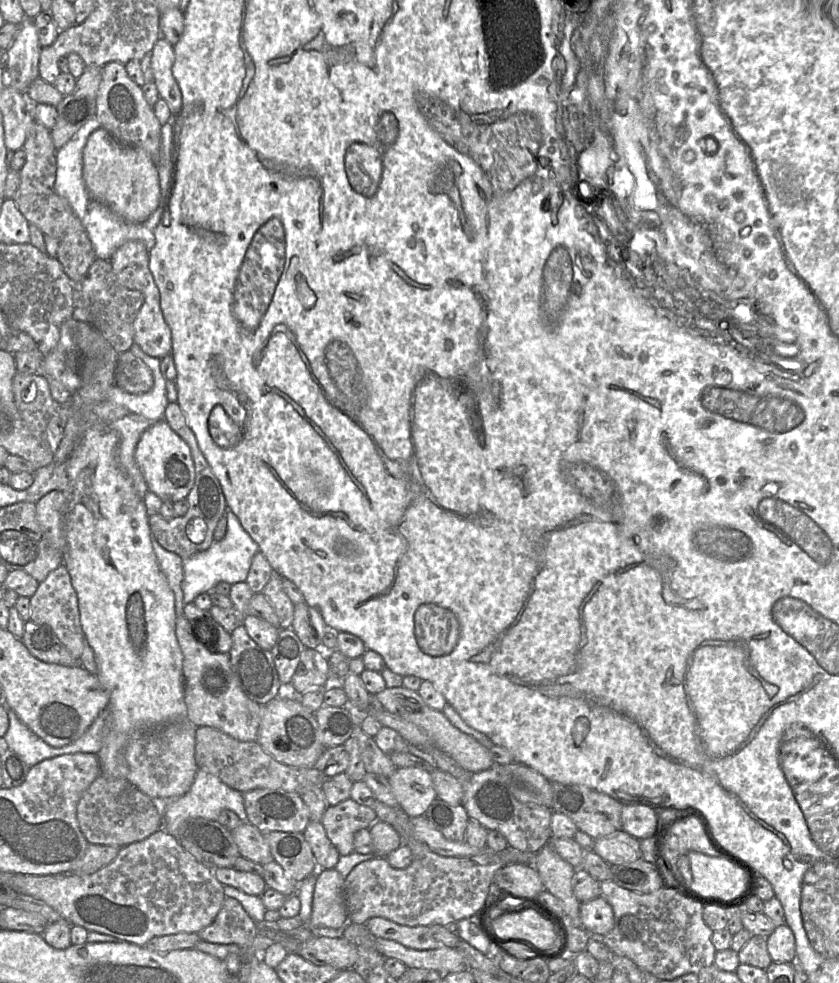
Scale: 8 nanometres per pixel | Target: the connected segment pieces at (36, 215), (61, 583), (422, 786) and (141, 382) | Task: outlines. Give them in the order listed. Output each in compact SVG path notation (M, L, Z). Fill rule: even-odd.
M33 120L23 149L26 160L19 172L20 184L12 200L15 201L18 210L29 224L35 225L44 235L58 241L56 259L71 282L76 285L84 279L97 257L80 219L73 212L67 200L54 191L57 149L52 141L50 130Z
M61 564L52 570L29 599L30 621L49 626L70 654L79 661L84 648L85 635L80 623L77 594L65 565Z
M396 768L388 778L399 807L410 817L424 816L437 798L431 773L422 768Z
M129 350L118 355L115 385L131 394L144 394L151 390L154 379L151 370Z

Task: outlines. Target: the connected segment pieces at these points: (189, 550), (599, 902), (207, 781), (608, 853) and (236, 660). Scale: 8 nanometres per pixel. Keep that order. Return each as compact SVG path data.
M169 402L164 412L164 420L189 446L194 461L195 480L186 500L187 513L181 517L165 519L160 514L149 516L149 526L157 542L167 551L177 554L183 561L207 550L214 541L214 531L218 521L227 510L227 504L217 477L199 449L196 437L187 424L177 402Z
M603 897L581 903L580 919L583 929L590 934L605 936L614 927L613 908Z
M200 768L197 771L190 790L183 796L171 799L153 798L152 802L161 816L162 830L173 835L178 841L190 819L206 818L217 820L219 813L224 809L232 810L243 823L249 823L243 793L229 787L205 768Z
M623 830L596 839L594 852L609 864L623 865L642 859L639 840Z
M241 623L231 632L231 638L232 647L228 653L230 666L248 698L263 706L277 696L294 695L280 682L270 650L261 648L253 641Z

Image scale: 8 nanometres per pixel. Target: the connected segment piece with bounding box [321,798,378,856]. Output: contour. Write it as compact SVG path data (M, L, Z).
M352 799L328 805L321 819L326 834L341 856L354 852L354 834L378 820L376 812Z

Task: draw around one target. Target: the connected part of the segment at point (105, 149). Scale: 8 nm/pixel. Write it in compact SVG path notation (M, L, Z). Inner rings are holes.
M102 127L89 135L84 146L83 179L92 198L130 222L145 221L160 201L158 171L153 160L144 150L119 143Z

